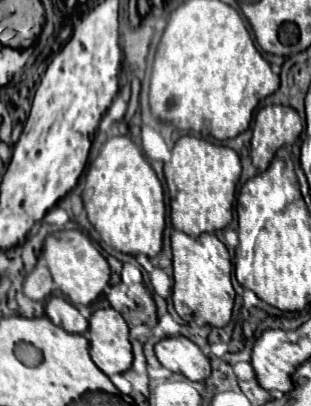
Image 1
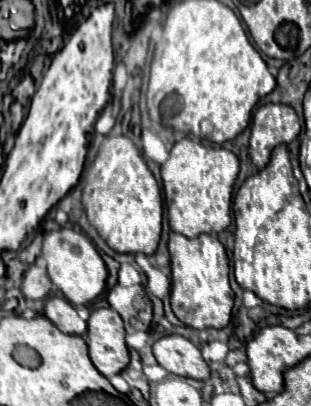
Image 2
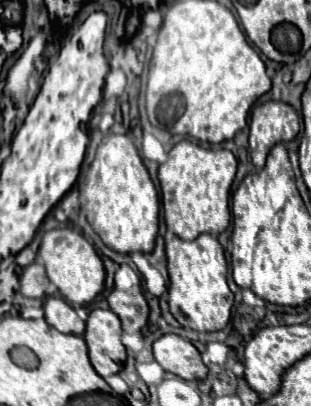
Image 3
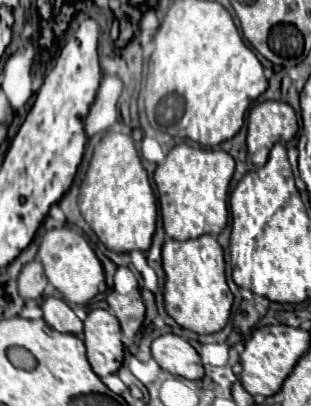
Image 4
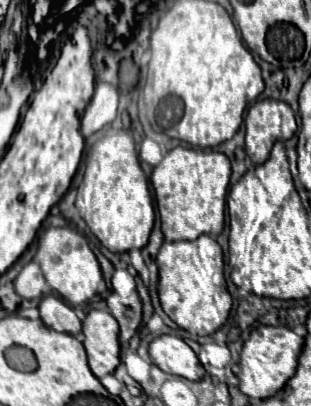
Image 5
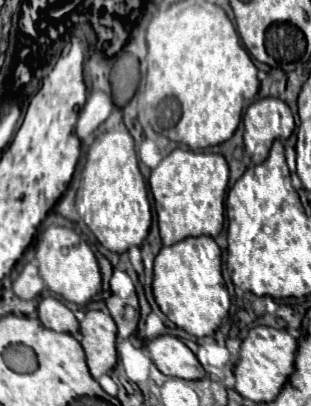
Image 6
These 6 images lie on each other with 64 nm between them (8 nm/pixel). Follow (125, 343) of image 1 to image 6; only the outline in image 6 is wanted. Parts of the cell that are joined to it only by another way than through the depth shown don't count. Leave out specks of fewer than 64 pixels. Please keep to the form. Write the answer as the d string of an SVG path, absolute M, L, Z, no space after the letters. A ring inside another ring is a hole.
M88 310L86 318L80 322L80 332L90 374L94 378L108 374L118 360L116 322L110 314L104 314L100 310Z

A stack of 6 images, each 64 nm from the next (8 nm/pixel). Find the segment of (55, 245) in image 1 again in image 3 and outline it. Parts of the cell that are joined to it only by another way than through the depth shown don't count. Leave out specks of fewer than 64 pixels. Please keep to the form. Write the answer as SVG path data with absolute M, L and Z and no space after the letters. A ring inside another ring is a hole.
M56 228L44 234L44 252L42 244L38 256L44 260L50 282L62 292L70 304L88 304L105 289L106 272L100 256L92 244L74 228Z

